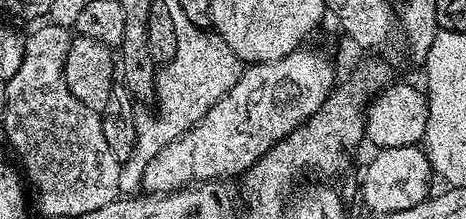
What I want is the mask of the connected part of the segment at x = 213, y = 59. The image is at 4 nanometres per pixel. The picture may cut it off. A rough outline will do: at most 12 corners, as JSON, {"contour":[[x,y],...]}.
{"contour":[[178,18],[155,78],[155,117],[119,166],[124,198],[149,159],[190,131],[240,72],[218,33]]}

